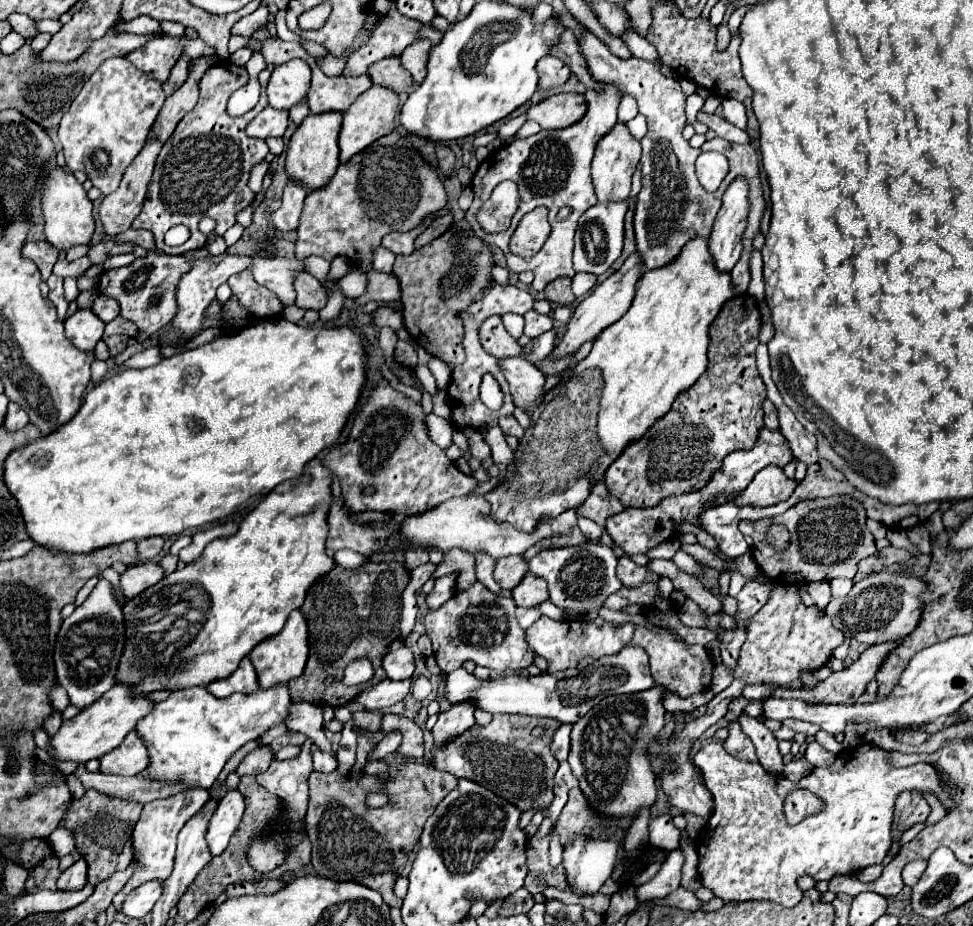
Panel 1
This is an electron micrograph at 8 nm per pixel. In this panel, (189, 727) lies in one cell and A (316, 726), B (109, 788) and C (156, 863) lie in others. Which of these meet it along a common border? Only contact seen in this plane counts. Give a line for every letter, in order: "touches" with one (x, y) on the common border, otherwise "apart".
A: touches (287, 713)
B: touches (151, 780)
C: touches (197, 788)

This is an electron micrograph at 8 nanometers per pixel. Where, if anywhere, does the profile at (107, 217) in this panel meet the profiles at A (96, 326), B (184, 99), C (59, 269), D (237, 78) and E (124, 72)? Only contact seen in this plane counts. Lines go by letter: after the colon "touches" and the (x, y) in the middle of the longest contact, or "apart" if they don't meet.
A: apart
B: touches (156, 139)
C: apart
D: touches (147, 188)
E: touches (128, 167)

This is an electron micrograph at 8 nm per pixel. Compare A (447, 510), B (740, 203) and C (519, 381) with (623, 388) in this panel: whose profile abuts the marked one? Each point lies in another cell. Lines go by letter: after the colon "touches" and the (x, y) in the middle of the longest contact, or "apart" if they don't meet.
A: touches (515, 527)
B: touches (713, 260)
C: touches (538, 405)

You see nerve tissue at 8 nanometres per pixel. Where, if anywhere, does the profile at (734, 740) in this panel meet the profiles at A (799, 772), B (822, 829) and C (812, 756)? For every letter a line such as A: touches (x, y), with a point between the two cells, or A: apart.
A: apart
B: touches (737, 757)
C: apart

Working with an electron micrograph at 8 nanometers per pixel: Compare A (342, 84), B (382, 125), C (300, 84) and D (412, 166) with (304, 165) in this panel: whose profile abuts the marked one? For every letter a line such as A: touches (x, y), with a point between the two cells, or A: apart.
A: touches (325, 112)
B: touches (337, 139)
C: apart
D: touches (327, 184)

